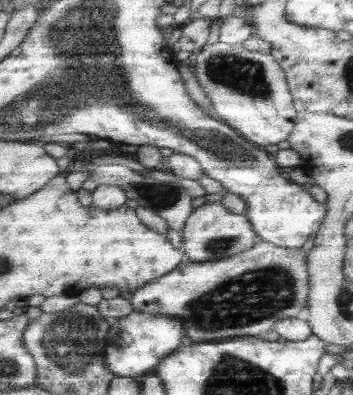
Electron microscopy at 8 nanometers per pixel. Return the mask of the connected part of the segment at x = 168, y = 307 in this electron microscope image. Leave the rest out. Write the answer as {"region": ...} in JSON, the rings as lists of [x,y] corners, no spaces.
{"region":[[[258,240],[251,250],[225,259],[201,263],[186,260],[171,274],[137,290],[132,298],[134,308],[150,314],[169,314],[181,318],[186,323],[189,339],[199,343],[257,336],[271,331],[280,319],[300,317],[307,311],[309,284],[306,255],[307,252],[301,249],[281,248]]]}

